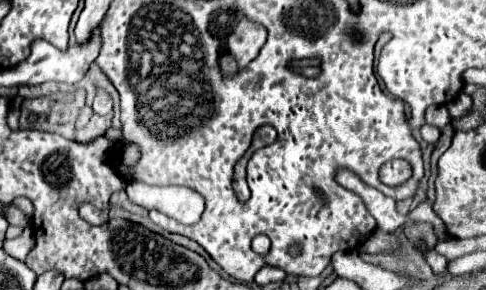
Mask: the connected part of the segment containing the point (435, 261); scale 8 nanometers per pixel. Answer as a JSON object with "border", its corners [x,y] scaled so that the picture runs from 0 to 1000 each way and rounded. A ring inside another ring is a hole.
{"border":[[[895,862],[879,869],[879,876],[874,876],[874,897],[887,910],[887,924],[891,924],[891,945],[912,945],[912,938],[916,938],[912,910],[920,910],[920,897],[916,897],[907,876],[899,876]],[[912,897],[916,897],[916,903],[912,903]]]}

